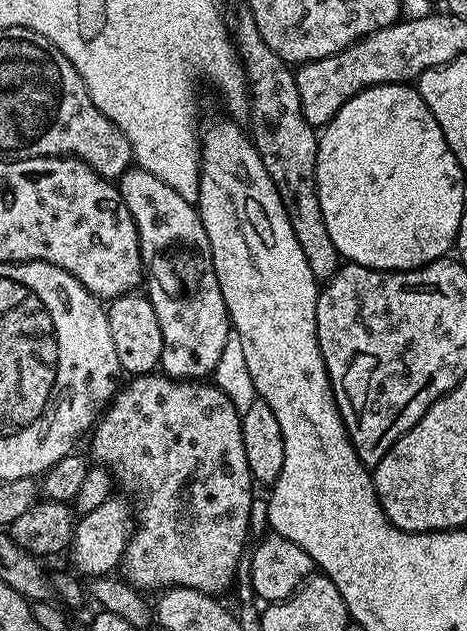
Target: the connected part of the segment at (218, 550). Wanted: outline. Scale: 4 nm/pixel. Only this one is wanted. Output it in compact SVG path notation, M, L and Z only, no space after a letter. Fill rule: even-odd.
M152 373L128 378L116 390L114 399L107 404L101 418L93 428L93 434L90 436L90 439L92 438L92 456L90 455L90 458L96 464L106 467L111 472L114 482L118 486L120 483L128 491L126 494L133 500L135 524L121 564L122 574L132 587L140 589L146 589L146 587L159 587L158 589L188 587L208 593L220 593L219 591L225 590L234 581L235 570L239 567L239 558L243 555L243 546L246 545L247 539L249 540L250 503L253 498L253 492L251 492L253 480L249 461L245 461L245 445L241 437L242 424L243 420L239 410L233 405L233 401L229 401L229 397L225 397L222 389L216 387L211 381L184 381L172 379L164 373Z

